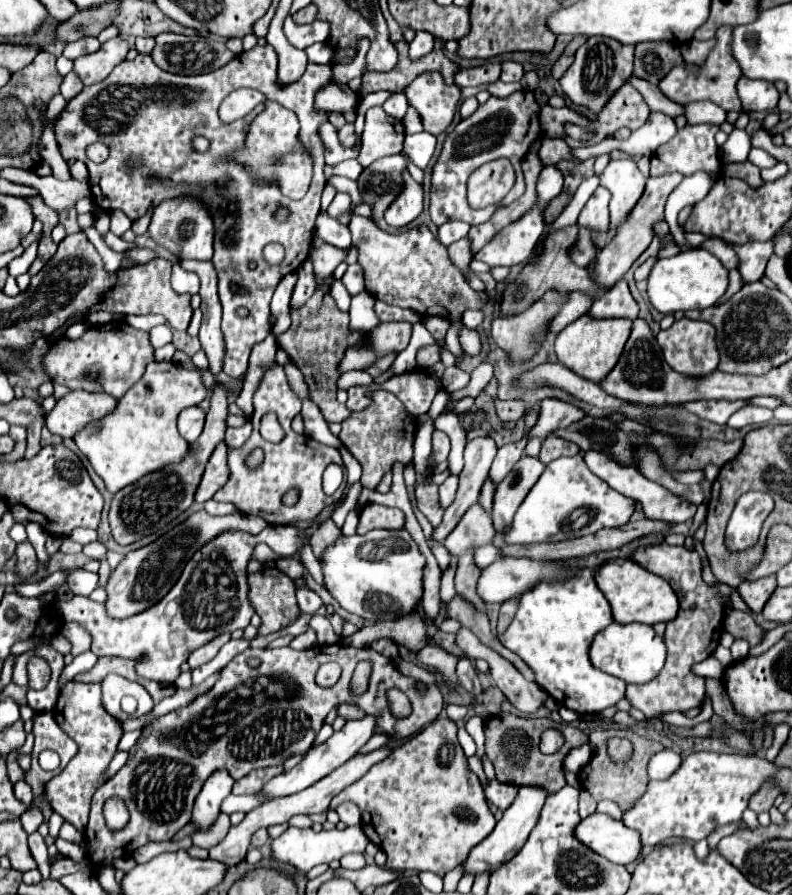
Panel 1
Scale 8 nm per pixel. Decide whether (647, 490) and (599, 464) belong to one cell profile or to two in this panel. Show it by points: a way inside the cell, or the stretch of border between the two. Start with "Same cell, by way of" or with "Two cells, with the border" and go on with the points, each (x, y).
Same cell, by way of (625, 482)

